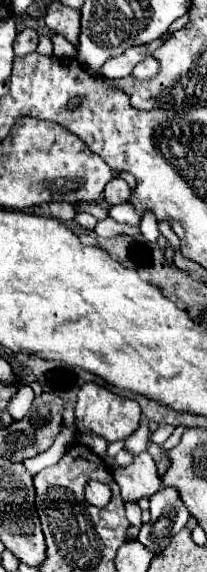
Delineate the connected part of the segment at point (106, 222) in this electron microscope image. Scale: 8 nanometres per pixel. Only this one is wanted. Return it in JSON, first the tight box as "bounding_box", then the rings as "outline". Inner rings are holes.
{"bounding_box":[94,217,140,238],"outline":[[[107,217],[99,221],[99,225],[96,225],[94,232],[97,236],[104,238],[115,237],[120,234],[138,236],[140,235],[140,228],[128,224],[121,225],[112,218]]]}

